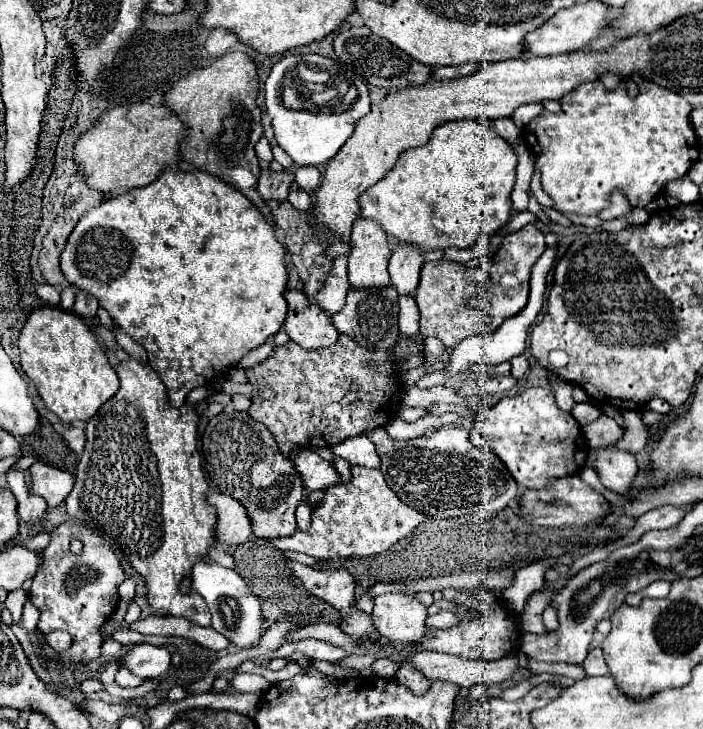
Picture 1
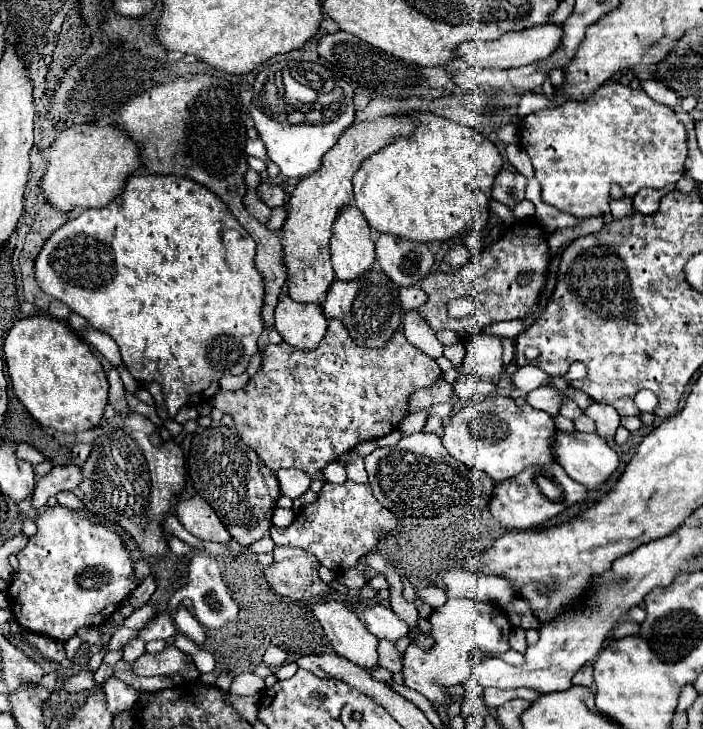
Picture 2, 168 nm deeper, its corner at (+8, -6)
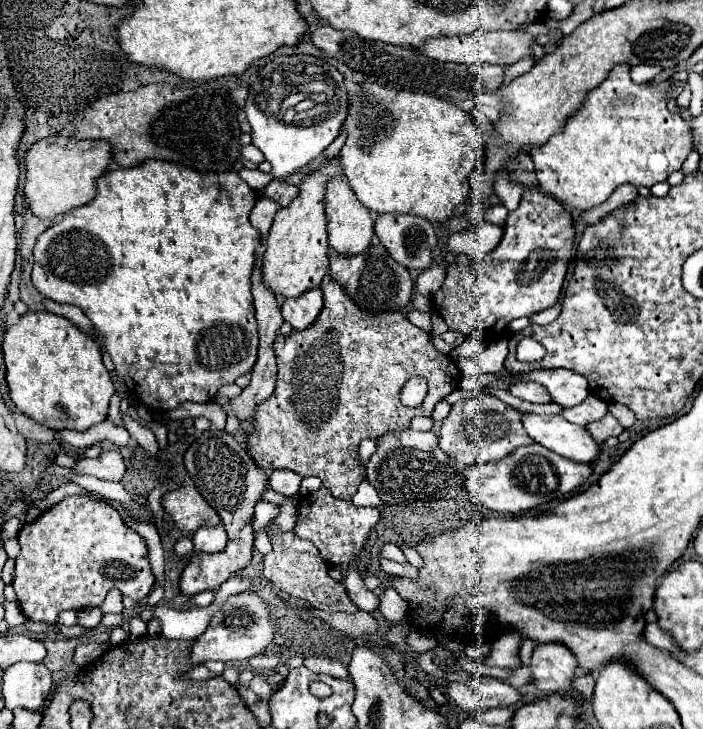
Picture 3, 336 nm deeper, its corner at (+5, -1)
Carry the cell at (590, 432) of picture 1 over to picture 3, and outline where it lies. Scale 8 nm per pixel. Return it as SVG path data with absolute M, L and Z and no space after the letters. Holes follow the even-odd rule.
M590 395L590 397L584 399L580 405L562 411L564 419L568 419L570 423L582 425L582 427L588 425L588 423L594 423L594 421L602 419L606 413L608 413L608 411L606 411L606 401L598 399L596 395Z

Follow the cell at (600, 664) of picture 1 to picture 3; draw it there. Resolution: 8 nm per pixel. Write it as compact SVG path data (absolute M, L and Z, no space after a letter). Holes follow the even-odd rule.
M586 673L586 675L580 675L580 677L574 679L574 689L580 695L584 695L586 699L590 699L592 697L592 691L594 691L594 683L596 683L596 679L590 673Z

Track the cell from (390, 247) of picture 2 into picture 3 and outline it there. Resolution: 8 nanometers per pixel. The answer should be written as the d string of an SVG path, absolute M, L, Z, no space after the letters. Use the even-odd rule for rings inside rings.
M380 215L376 219L374 231L380 243L390 253L390 257L408 271L424 271L432 265L432 251L438 245L438 237L434 233L432 223L428 223L426 219L412 215Z

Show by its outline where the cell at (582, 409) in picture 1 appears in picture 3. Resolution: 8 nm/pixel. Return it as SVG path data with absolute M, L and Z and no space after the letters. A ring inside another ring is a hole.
M534 369L522 375L506 375L506 377L491 377L499 384L501 382L507 385L516 385L516 383L526 383L526 381L536 381L540 385L544 385L552 397L554 403L562 405L562 407L574 407L580 405L588 395L588 383L586 379L582 379L582 375L574 373L574 371L566 371L566 369Z

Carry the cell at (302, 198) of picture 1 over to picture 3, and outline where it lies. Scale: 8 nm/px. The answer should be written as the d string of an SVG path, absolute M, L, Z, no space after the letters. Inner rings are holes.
M262 197L256 201L252 213L250 213L250 223L255 229L258 229L262 235L268 235L270 227L272 227L272 219L274 219L274 213L278 211L280 207L270 201L268 197Z

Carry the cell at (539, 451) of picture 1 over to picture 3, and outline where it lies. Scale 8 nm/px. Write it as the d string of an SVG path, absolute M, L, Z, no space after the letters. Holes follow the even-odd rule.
M478 393L470 399L452 405L450 415L442 421L440 449L464 465L474 465L480 461L498 461L512 455L522 445L532 445L534 441L526 435L522 427L522 413L500 401L492 393Z

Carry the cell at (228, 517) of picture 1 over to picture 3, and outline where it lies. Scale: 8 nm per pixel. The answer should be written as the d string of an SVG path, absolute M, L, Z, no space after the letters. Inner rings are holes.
M180 487L166 493L162 505L184 533L194 533L198 527L222 525L218 513L206 503L196 487Z

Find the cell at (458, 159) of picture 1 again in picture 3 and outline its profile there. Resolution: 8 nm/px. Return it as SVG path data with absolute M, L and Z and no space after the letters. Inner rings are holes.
M366 83L366 85L362 85L362 93L350 97L350 107L348 107L348 117L344 121L344 129L348 131L348 139L346 139L346 143L344 143L342 151L340 151L344 175L346 175L352 191L360 199L360 203L364 207L368 207L372 215L408 213L408 215L424 217L424 219L428 219L432 223L446 223L446 221L450 221L454 217L456 209L466 203L466 199L470 195L470 175L472 175L474 167L478 167L478 163L482 163L484 141L482 141L482 133L474 125L474 121L464 111L460 111L456 105L452 105L452 103L448 103L444 99L432 97L432 95L422 95L422 93L412 93L412 91L396 91L396 89L378 87L378 83Z

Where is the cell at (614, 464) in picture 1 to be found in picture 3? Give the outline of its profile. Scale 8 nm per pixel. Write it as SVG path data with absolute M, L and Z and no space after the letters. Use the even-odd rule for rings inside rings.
M524 415L526 433L546 449L574 461L574 463L594 463L602 447L596 439L580 425L566 421L562 415Z

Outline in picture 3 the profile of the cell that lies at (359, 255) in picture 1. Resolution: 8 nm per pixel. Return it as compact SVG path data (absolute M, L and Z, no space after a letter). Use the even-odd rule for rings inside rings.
M332 179L326 187L326 217L328 217L328 239L330 247L338 255L358 255L368 249L374 235L374 221L370 217L370 211L358 201L354 191L350 189L348 181Z

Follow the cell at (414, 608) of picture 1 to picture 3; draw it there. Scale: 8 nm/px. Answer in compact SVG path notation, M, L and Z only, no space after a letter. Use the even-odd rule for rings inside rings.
M350 569L346 579L344 579L344 587L346 587L346 593L350 595L350 601L360 609L360 611L366 611L366 613L374 613L378 611L378 605L380 605L380 599L370 591L366 589L366 585L362 583L360 575L356 569Z

